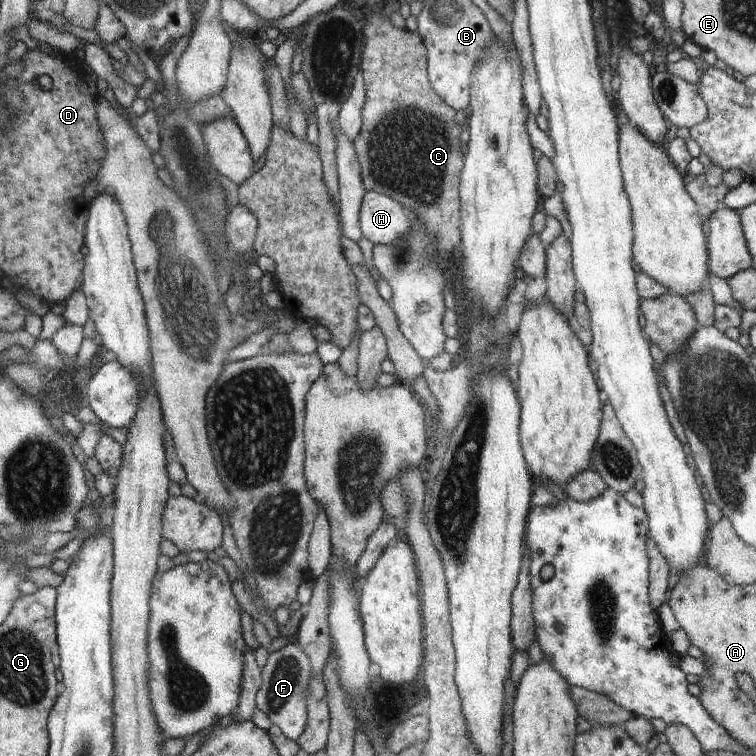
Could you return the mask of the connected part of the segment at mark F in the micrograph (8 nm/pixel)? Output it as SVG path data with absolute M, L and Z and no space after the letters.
M290 642L277 652L272 652L268 658L268 663L261 669L262 685L255 697L255 704L261 712L266 714L272 725L278 726L280 731L290 741L296 742L304 733L307 724L307 698L309 692L309 683L311 680L311 663L308 656L296 645Z

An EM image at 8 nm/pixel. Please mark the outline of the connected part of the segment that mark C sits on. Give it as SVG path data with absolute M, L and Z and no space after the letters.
M378 12L370 14L366 18L366 24L363 24L363 36L364 36L364 47L361 57L361 74L365 83L365 104L361 111L362 129L360 134L356 136L353 141L353 146L357 155L359 166L361 167L361 178L365 191L373 191L389 198L392 198L395 202L398 202L402 207L410 209L411 212L425 225L427 232L430 237L433 237L433 246L437 249L437 256L446 258L450 256L450 252L458 246L458 242L461 243L460 237L460 222L461 215L459 212L459 179L464 167L464 154L461 152L460 135L461 127L456 124L455 111L444 103L435 94L432 89L430 80L427 76L427 51L422 44L422 40L419 35L414 32L410 32L407 29L400 30L396 26L393 26L389 20L384 20L383 16L380 16Z

